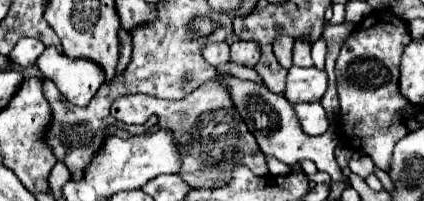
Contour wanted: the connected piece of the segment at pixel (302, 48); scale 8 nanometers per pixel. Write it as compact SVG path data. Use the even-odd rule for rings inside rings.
M300 38L300 42L294 44L294 62L300 66L314 66L310 56L310 44L304 42L304 38Z

